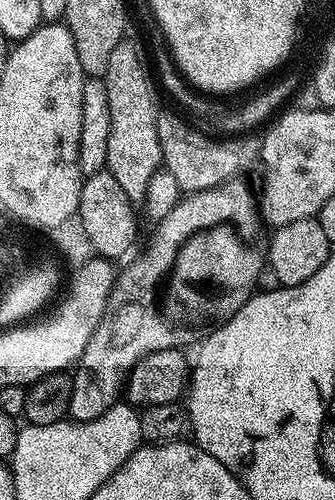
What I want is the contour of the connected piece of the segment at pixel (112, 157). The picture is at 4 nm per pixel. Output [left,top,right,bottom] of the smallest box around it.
[103,38,163,206]

